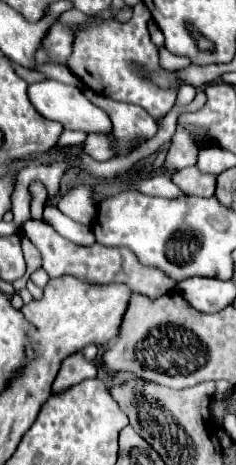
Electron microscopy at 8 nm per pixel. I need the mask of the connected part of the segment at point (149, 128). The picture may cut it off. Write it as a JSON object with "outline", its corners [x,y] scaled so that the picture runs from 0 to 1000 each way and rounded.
{"outline":[[[364,189],[352,200],[403,228],[436,232],[470,262],[479,262],[479,288],[504,301],[504,314],[555,314],[555,305],[589,292],[648,297],[665,284],[665,262],[597,230],[555,224],[500,222],[436,202],[411,202]]]}

